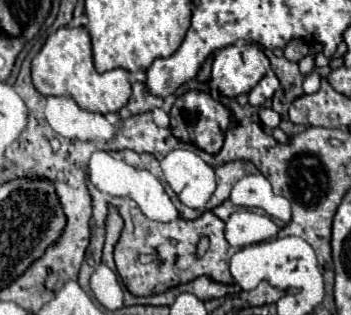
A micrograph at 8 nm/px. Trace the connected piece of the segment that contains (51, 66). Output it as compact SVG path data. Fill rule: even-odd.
M61 27L51 33L31 63L33 85L41 95L71 95L81 109L115 113L131 97L131 81L125 69L97 73L91 57L91 37L83 27Z

